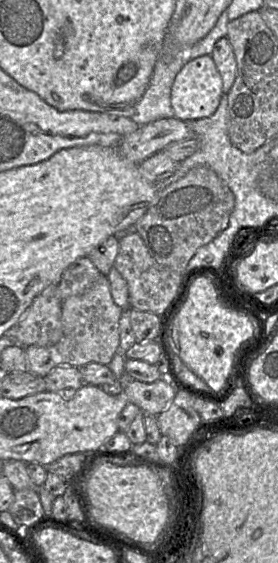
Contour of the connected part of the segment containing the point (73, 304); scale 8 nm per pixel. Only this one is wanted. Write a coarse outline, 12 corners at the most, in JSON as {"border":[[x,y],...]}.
{"border":[[107,276],[62,302],[63,336],[25,348],[40,377],[65,364],[108,365],[123,310]]}

